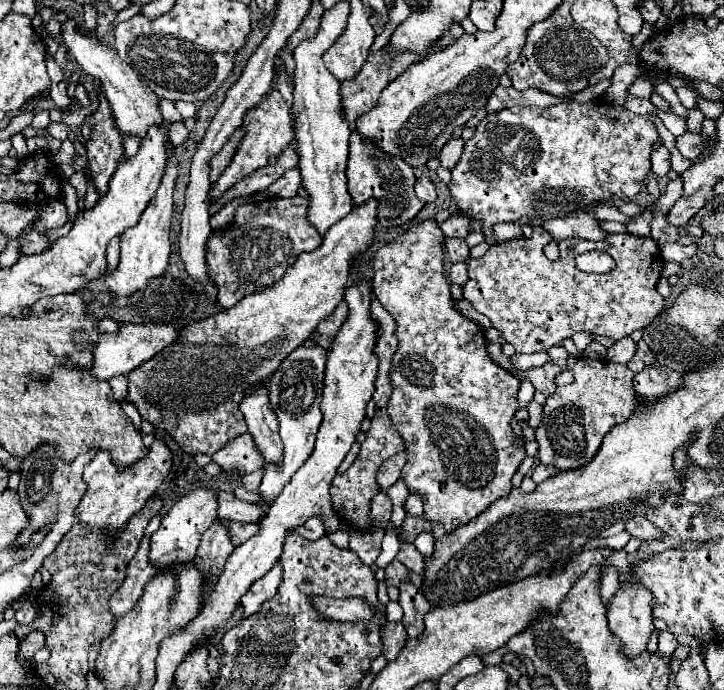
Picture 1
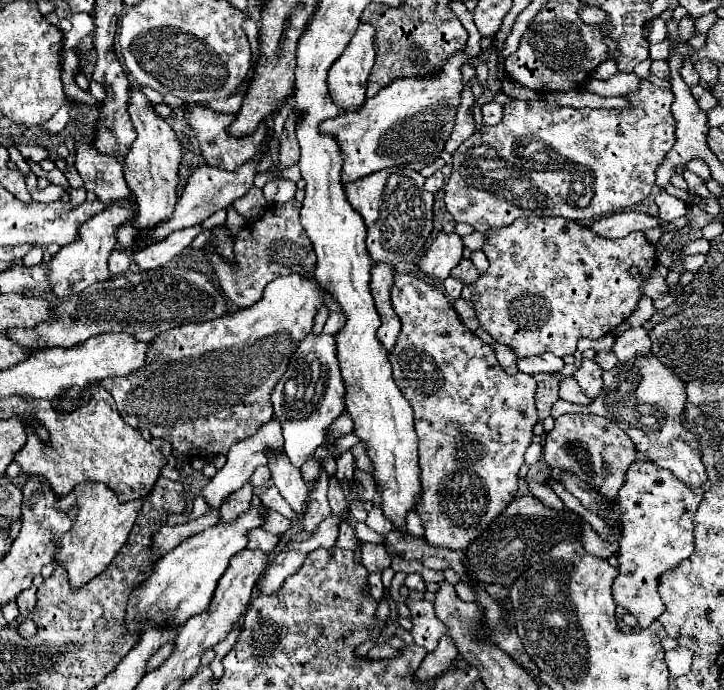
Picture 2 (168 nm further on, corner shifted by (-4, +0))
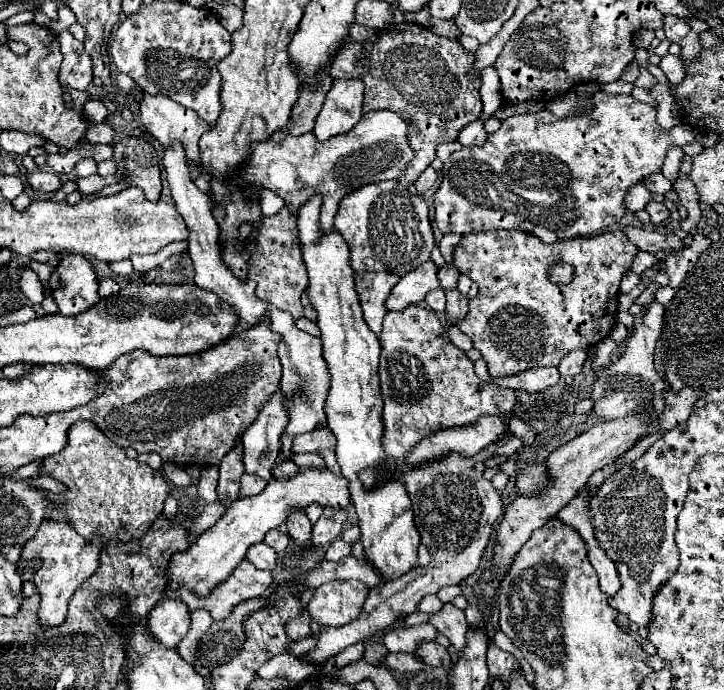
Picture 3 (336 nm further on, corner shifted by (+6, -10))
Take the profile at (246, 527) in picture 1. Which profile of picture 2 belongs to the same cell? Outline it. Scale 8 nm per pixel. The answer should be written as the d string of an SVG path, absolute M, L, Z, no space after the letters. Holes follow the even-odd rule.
M260 527L258 529L250 529L250 535L246 535L246 537L248 537L248 547L250 549L262 549L262 551L270 553L278 545L278 537L270 535L268 531L264 531Z

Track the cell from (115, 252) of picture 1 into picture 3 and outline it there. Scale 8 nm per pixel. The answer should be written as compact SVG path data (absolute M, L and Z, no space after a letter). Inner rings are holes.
M104 277L104 279L100 279L100 297L102 299L108 299L108 297L112 297L112 295L116 295L116 291L120 291L120 285L116 283L116 281L112 281L112 279L108 279L108 277Z

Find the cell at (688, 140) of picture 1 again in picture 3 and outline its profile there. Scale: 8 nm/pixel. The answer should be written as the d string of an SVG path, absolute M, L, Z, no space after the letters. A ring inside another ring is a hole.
M598 91L594 95L594 109L590 115L584 117L568 117L568 119L556 119L550 111L538 111L538 113L528 113L528 115L514 115L506 121L502 121L500 129L494 135L488 135L486 143L482 147L462 147L460 151L452 153L452 157L446 161L442 169L442 185L434 193L434 211L436 211L436 225L442 233L480 233L480 231L490 231L490 229L522 229L526 233L536 235L544 243L554 243L554 241L568 241L574 237L588 237L594 233L600 233L602 229L610 227L612 223L618 223L626 209L624 209L624 195L632 185L642 181L646 175L660 173L662 163L666 159L666 153L672 145L684 147L686 143L692 143L696 139L698 131L692 125L676 125L670 131L662 131L662 127L656 123L656 109L650 105L644 105L636 101L632 95L614 95L606 91Z

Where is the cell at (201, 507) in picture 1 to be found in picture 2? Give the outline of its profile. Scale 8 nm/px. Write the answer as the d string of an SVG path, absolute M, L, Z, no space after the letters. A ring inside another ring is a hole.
M276 417L270 419L268 423L264 423L264 425L258 429L256 435L252 435L252 437L248 437L248 439L238 441L236 445L232 445L232 447L230 447L230 453L226 455L226 457L228 457L226 465L224 465L222 469L218 469L218 473L210 479L210 483L208 483L208 485L204 487L204 491L202 491L202 495L204 495L206 503L208 503L208 509L220 509L222 501L226 501L226 497L228 497L230 493L242 489L242 485L248 483L250 475L256 471L258 465L266 465L266 463L268 463L266 449L272 447L272 449L278 451L278 449L282 449L282 445L284 445L282 427L280 427L280 423L278 423Z

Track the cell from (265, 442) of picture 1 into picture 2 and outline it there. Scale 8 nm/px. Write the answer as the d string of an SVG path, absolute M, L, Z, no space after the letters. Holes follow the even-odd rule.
M268 449L270 457L270 471L272 471L272 481L280 489L282 497L290 503L290 507L296 513L302 513L306 507L306 497L308 497L308 485L302 479L300 469L296 469L290 459L286 457L284 451L272 451Z

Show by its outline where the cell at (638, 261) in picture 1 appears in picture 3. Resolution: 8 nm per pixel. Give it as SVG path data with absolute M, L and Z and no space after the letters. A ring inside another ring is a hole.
M488 231L488 233L468 233L462 237L454 249L454 265L460 273L468 275L478 283L480 291L470 299L470 313L460 321L458 329L466 333L474 349L482 353L488 365L488 375L512 377L532 367L558 365L560 359L574 349L590 349L604 337L616 323L618 305L618 285L624 273L630 271L632 259L638 247L624 235L624 231L604 231L596 237L576 237L572 241L556 241L544 245L534 235L524 231ZM556 261L570 263L574 267L574 281L570 285L558 287L548 279L548 267Z

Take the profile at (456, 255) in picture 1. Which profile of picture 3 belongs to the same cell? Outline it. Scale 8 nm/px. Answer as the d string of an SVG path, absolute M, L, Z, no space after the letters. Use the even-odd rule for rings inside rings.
M458 289L446 291L446 299L446 321L448 325L458 325L458 321L468 313L468 299Z

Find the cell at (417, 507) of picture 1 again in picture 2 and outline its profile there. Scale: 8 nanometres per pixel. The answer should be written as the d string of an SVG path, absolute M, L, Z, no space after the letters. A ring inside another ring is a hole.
M412 509L410 513L406 513L406 529L414 537L424 537L424 527L422 527L422 521L420 521L416 509Z

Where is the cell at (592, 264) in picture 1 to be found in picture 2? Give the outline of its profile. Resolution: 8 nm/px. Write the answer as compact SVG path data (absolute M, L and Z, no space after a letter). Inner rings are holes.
M620 211L610 217L602 217L590 225L590 231L598 233L600 237L622 239L632 231L644 231L648 227L658 227L658 219L638 211Z

